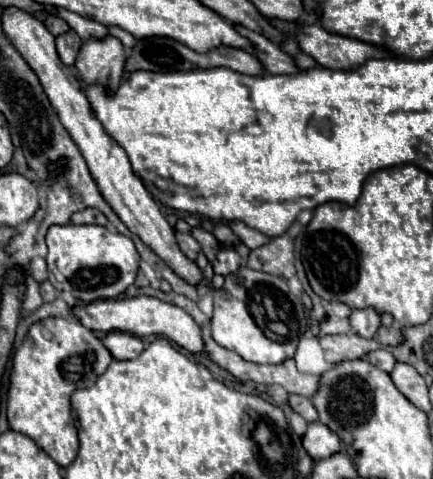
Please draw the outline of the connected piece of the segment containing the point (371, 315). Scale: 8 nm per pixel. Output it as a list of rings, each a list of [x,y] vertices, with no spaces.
[[[372,307],[368,309],[352,309],[350,315],[350,325],[354,331],[366,339],[372,339],[380,327],[380,313]]]

